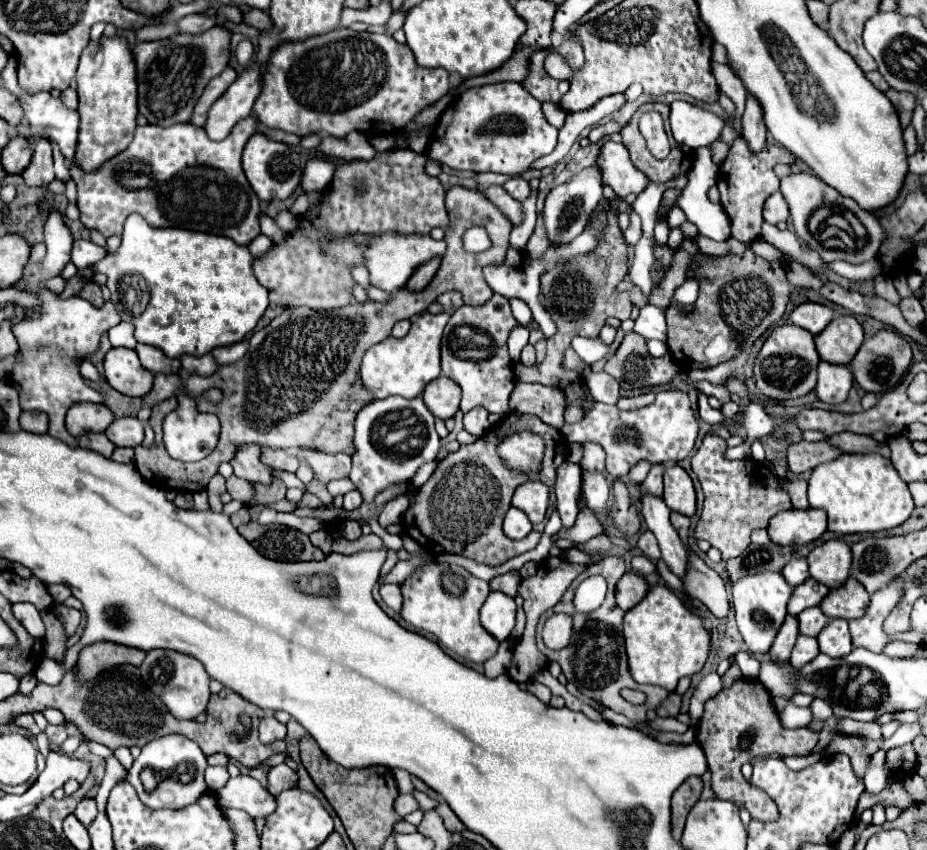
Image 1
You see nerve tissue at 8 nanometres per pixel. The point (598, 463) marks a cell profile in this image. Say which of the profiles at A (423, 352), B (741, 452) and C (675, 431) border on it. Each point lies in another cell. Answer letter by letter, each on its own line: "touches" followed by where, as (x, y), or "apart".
A: apart
B: apart
C: touches (601, 449)

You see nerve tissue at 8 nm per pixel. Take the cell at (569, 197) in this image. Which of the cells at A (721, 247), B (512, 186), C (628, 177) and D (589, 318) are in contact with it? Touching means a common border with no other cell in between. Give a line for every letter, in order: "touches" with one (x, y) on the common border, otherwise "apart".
A: apart
B: apart
C: touches (601, 172)
D: touches (591, 212)

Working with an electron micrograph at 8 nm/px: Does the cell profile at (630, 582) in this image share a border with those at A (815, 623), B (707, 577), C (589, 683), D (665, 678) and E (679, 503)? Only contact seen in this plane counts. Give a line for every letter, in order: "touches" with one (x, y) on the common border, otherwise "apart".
A: apart
B: apart
C: touches (615, 592)
D: touches (640, 601)
E: apart

